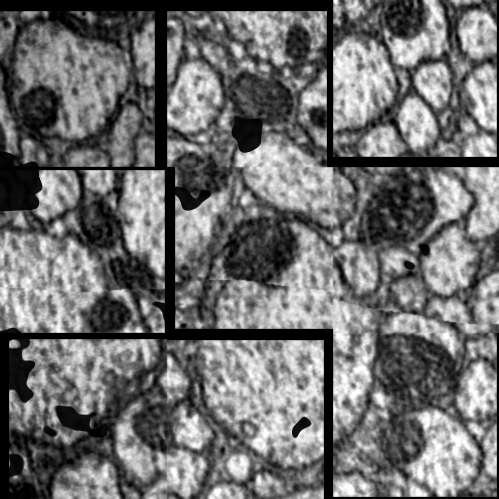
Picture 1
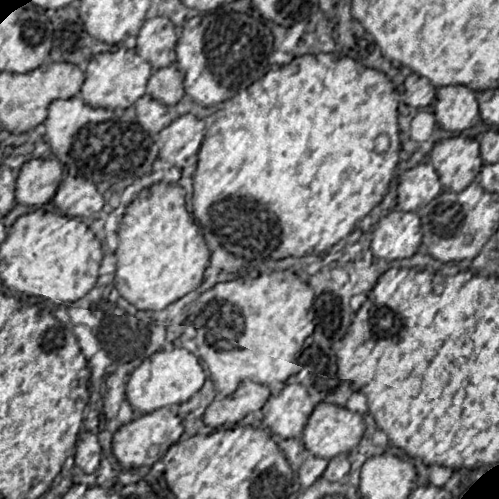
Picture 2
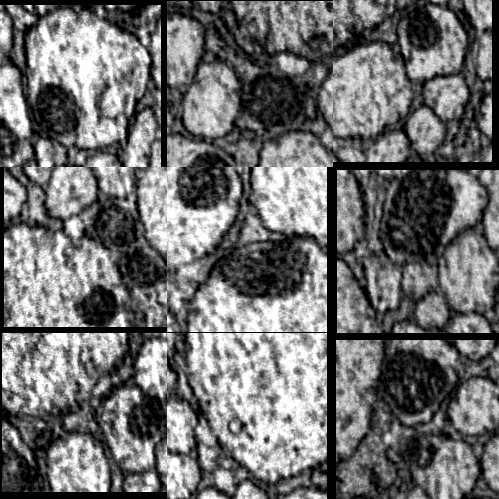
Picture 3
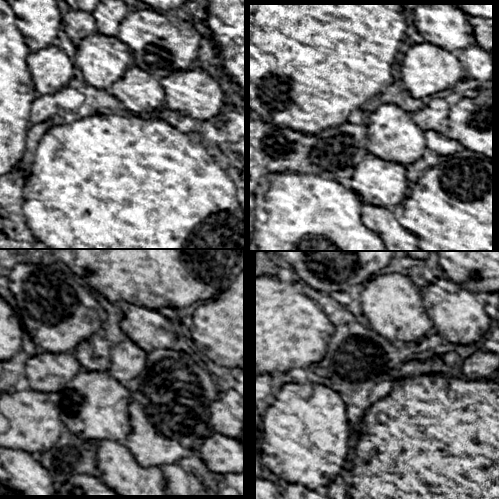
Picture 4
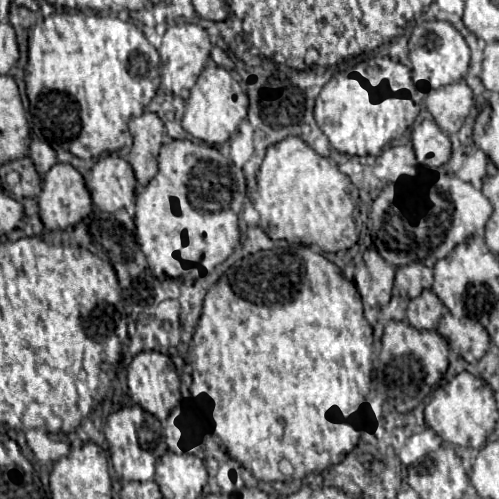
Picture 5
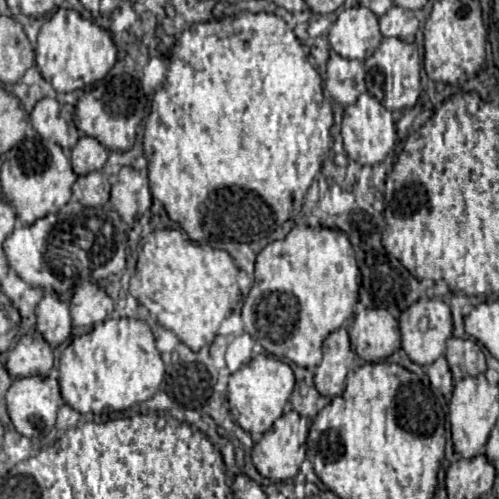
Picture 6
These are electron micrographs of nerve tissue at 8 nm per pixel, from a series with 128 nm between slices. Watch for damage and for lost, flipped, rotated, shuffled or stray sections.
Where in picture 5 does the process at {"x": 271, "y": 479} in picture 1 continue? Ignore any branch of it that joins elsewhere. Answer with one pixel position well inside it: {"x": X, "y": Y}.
{"x": 252, "y": 498}

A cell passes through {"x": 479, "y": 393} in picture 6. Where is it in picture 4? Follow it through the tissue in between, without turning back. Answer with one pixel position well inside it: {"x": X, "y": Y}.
{"x": 484, "y": 124}

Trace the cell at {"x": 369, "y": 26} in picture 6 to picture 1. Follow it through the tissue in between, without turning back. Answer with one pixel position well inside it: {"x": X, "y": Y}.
{"x": 184, "y": 473}

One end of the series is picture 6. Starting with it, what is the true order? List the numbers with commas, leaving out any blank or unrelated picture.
6, 5, 4, 3, 2, 1

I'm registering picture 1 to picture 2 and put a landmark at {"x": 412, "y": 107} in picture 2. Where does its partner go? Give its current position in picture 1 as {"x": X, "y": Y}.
{"x": 257, "y": 475}

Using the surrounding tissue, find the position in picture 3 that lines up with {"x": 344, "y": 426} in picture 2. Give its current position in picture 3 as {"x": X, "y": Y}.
{"x": 66, "y": 197}

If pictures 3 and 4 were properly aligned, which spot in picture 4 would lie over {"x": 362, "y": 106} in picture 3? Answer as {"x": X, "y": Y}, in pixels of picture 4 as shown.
{"x": 296, "y": 427}

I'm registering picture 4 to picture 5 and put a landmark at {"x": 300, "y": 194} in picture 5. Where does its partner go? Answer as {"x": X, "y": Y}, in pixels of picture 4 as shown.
{"x": 271, "y": 325}

